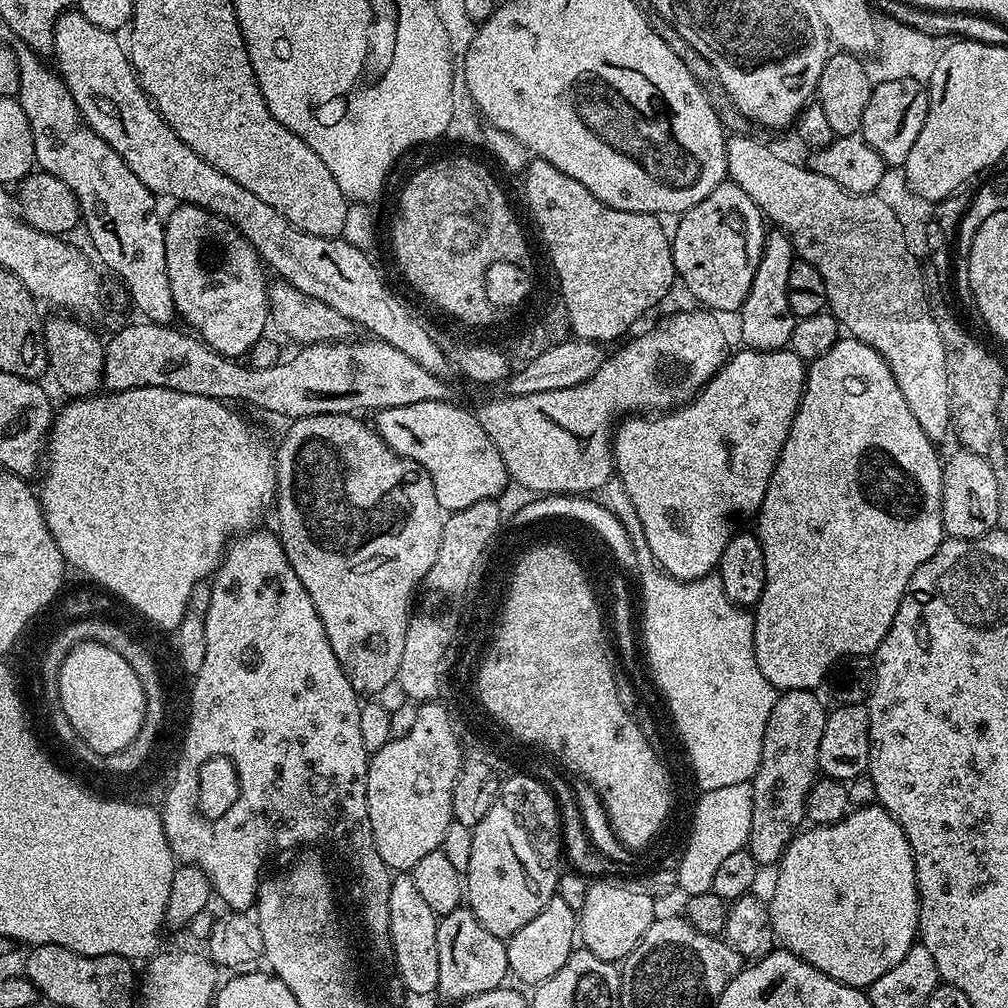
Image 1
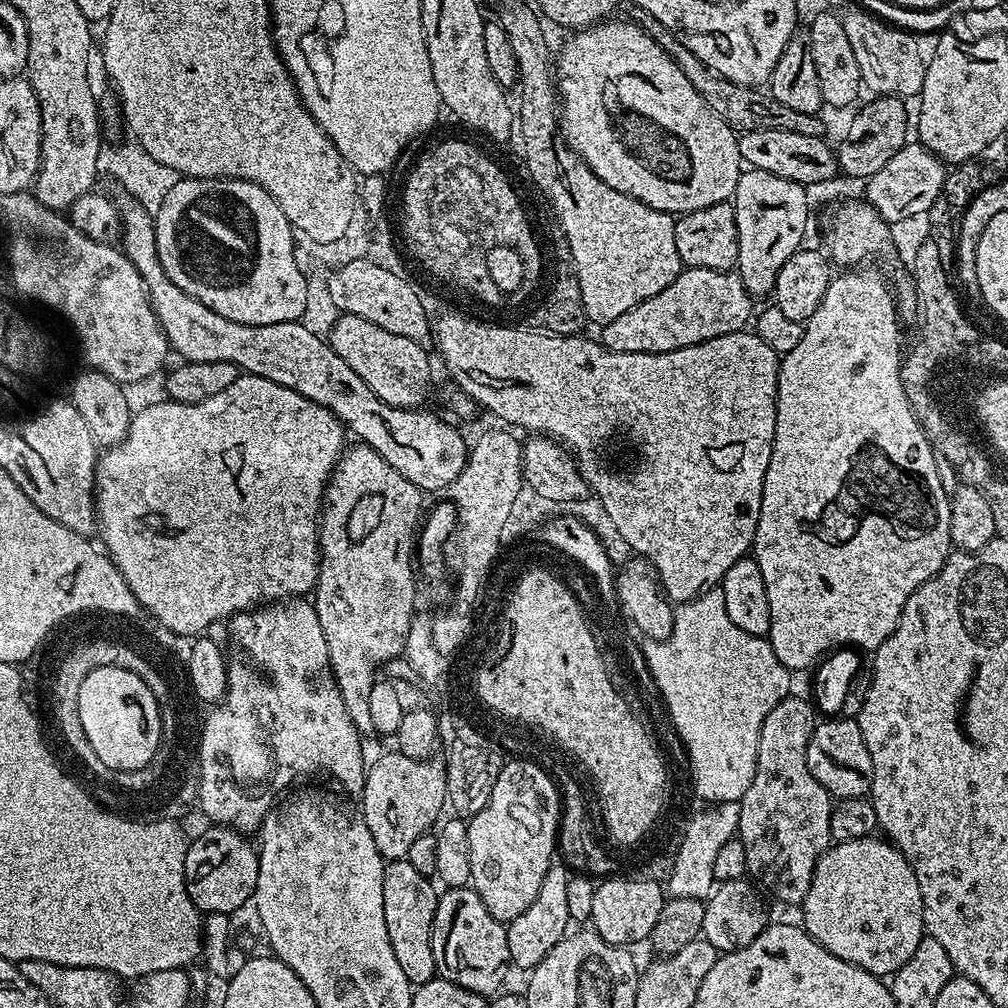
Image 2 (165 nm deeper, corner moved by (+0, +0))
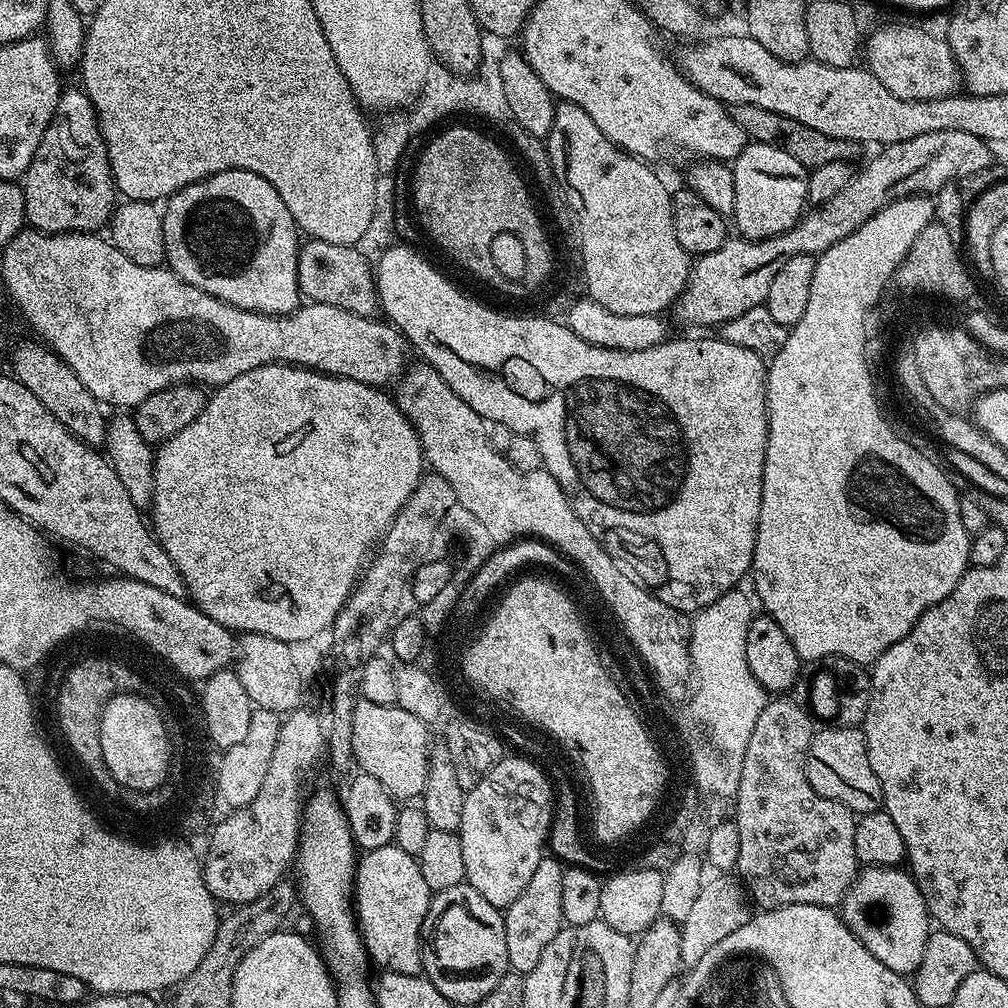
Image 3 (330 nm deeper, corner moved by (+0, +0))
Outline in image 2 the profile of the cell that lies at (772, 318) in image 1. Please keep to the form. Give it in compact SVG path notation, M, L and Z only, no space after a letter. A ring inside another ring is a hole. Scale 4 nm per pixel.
M748 168L747 170L741 171L734 197L736 225L738 226L738 258L736 259L735 271L746 286L749 296L753 298L759 298L759 296L765 296L765 298L771 297L774 286L778 282L778 270L782 270L782 266L786 266L786 258L790 258L790 254L794 254L805 243L804 235L808 232L808 196L804 192L807 192L805 185L799 184L798 182L790 182L790 178L778 178L778 174L766 174L766 170Z

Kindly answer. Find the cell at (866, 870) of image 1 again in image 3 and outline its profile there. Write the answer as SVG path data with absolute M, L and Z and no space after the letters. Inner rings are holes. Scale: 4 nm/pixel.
M865 867L856 877L856 881L848 888L842 905L842 919L844 925L882 962L882 966L890 966L902 977L915 973L916 967L922 962L922 954L926 954L926 942L930 935L930 917L928 904L922 898L915 880L907 871L895 868L870 868Z

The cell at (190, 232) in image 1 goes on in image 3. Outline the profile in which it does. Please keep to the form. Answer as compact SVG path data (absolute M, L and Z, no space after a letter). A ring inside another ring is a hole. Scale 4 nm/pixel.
M250 170L219 172L167 197L162 215L164 258L167 267L175 276L182 278L182 282L198 286L198 290L230 306L267 316L285 316L301 303L298 254L302 236L290 210L286 210L286 202L278 198L278 190L274 190L266 178L258 178L258 174Z

